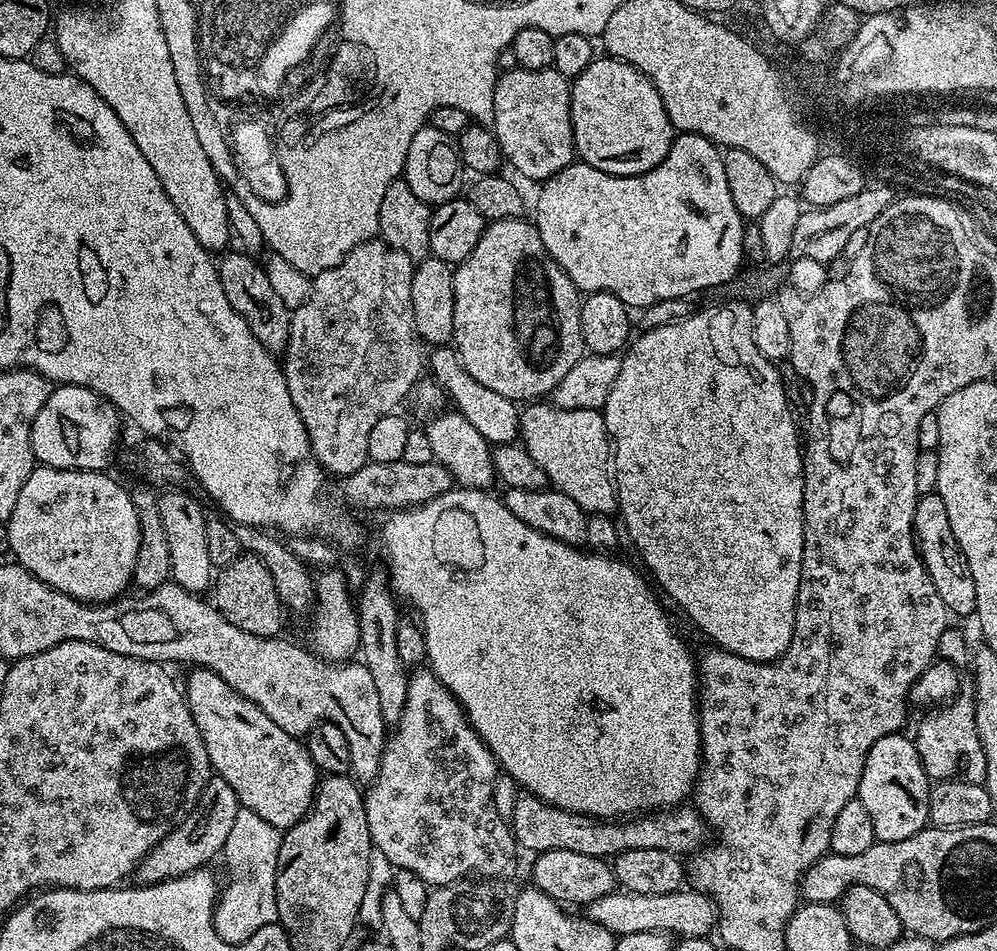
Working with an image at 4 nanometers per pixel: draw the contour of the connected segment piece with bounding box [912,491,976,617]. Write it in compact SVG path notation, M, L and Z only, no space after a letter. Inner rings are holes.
M935 491L929 496L917 499L912 531L916 538L920 559L923 560L930 574L930 582L934 582L934 590L938 590L949 613L953 617L971 617L976 611L974 578L968 569L968 559L958 546L958 538L954 538L954 530L950 530L950 517L946 515L946 505L942 503L942 498Z

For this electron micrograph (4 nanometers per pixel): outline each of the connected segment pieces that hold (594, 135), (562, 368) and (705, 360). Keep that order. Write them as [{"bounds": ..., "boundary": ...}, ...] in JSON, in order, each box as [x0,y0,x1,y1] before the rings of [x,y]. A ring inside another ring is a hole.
[{"bounds":[571,58,674,176],"boundary":[[[594,58],[582,74],[571,81],[572,129],[576,156],[611,176],[637,176],[649,172],[666,158],[674,139],[674,129],[666,114],[660,92],[634,66],[611,58]]]},{"bounds":[452,219,585,402],"boundary":[[[527,219],[493,220],[478,238],[478,246],[470,250],[470,258],[455,265],[454,334],[452,335],[460,364],[486,390],[502,394],[517,402],[536,402],[547,397],[566,378],[566,373],[585,355],[580,306],[582,293],[550,258],[535,223]]]},{"bounds":[602,302,804,662],"boundary":[[[744,302],[731,303],[716,304],[701,312],[700,309],[693,311],[682,322],[674,322],[674,326],[658,326],[658,330],[641,331],[640,337],[637,335],[623,353],[618,382],[614,382],[610,398],[606,398],[602,411],[614,453],[618,516],[627,539],[628,536],[632,539],[637,554],[652,571],[651,579],[658,588],[660,583],[659,591],[665,597],[668,595],[712,639],[709,641],[715,647],[754,662],[770,662],[787,652],[794,634],[796,599],[804,561],[804,453],[802,436],[796,433],[798,423],[791,418],[777,365],[764,357],[755,345],[753,309]]]}]

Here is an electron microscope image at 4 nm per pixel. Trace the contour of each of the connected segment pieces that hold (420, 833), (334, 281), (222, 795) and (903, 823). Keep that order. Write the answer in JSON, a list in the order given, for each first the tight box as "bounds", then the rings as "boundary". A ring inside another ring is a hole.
[{"bounds":[364,670,518,886],"boundary":[[[416,670],[408,677],[408,689],[406,690],[406,710],[402,710],[402,718],[391,729],[390,735],[384,742],[384,753],[378,774],[367,785],[364,792],[364,809],[366,810],[366,822],[370,826],[370,838],[372,847],[377,853],[380,852],[393,864],[393,869],[402,872],[413,872],[422,878],[429,886],[439,886],[442,884],[455,884],[467,872],[472,872],[475,868],[488,868],[487,875],[492,878],[507,877],[507,872],[516,864],[516,852],[518,845],[512,837],[512,829],[509,821],[503,820],[494,810],[494,786],[498,775],[498,765],[494,754],[480,740],[471,724],[468,723],[468,715],[465,714],[463,706],[456,701],[454,694],[446,690],[444,683],[430,670]]]},{"bounds":[282,238,426,478],"boundary":[[[373,238],[354,246],[338,266],[327,268],[325,272],[319,272],[311,281],[312,289],[308,297],[294,308],[291,313],[292,321],[289,326],[289,340],[287,347],[282,352],[282,367],[286,386],[290,390],[290,398],[294,398],[294,406],[298,410],[302,422],[306,426],[308,441],[312,447],[312,454],[319,462],[325,473],[333,472],[336,478],[353,476],[362,466],[369,463],[366,446],[370,439],[370,429],[377,424],[378,418],[386,418],[397,411],[396,408],[404,399],[409,399],[410,393],[422,379],[422,373],[426,368],[426,348],[420,339],[418,330],[414,326],[414,302],[410,298],[410,286],[412,285],[412,273],[414,262],[402,250],[394,250],[388,243],[379,238]]]},{"bounds":[134,775,240,884],"boundary":[[[213,775],[188,817],[175,825],[162,843],[141,858],[134,873],[135,879],[138,878],[140,884],[161,884],[164,880],[191,876],[193,872],[201,871],[216,855],[224,852],[226,838],[230,838],[230,829],[234,827],[234,818],[238,818],[240,807],[240,799],[234,790],[230,790],[230,782]]]},{"bounds":[858,734,930,842],"boundary":[[[904,734],[878,738],[866,754],[866,766],[862,770],[858,799],[870,814],[874,834],[879,842],[902,842],[923,828],[929,827],[928,794],[930,781],[920,765],[920,755],[915,743]]]}]

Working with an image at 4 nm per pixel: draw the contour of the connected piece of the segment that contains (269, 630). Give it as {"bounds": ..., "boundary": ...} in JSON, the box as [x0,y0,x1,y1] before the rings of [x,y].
{"bounds":[214,554,285,636],"boundary":[[[241,554],[219,569],[214,580],[214,603],[216,609],[238,630],[259,636],[280,636],[284,624],[285,609],[275,589],[275,580],[270,570],[263,565],[258,556]]]}

